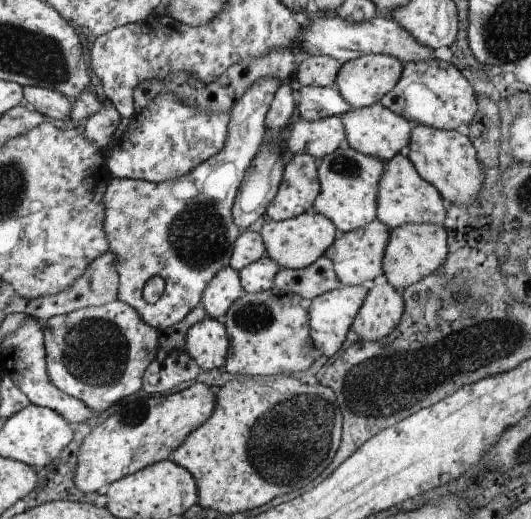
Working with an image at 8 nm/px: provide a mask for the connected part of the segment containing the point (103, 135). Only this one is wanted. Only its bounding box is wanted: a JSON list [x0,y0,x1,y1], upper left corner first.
[83,103,123,152]

